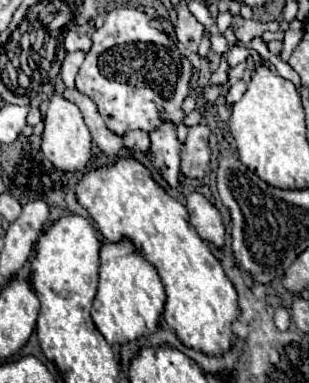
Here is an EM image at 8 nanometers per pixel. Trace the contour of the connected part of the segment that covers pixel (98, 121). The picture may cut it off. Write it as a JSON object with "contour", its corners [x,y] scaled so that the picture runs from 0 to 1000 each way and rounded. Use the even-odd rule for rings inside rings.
{"contour":[[[210,232],[204,248],[262,285],[262,295],[269,295],[269,305],[275,305],[275,326],[288,332],[294,358],[301,358],[301,368],[314,373],[314,384],[320,384],[333,399],[346,399],[346,405],[379,405],[379,394],[398,384],[398,363],[392,363],[385,352],[372,352],[372,347],[340,326],[340,316],[333,316],[333,305],[320,300],[314,274],[301,269],[301,258],[294,258],[294,253],[275,253],[275,243],[262,243],[262,238],[249,238],[249,232]]]}

